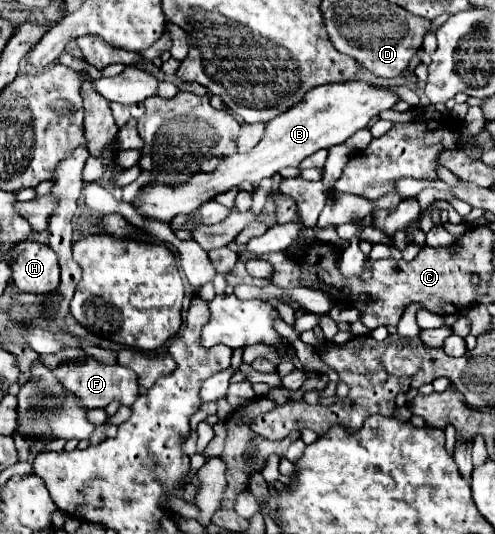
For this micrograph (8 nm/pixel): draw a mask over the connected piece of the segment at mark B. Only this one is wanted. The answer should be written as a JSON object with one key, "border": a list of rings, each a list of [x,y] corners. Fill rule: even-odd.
{"border":[[[362,80],[316,86],[310,92],[306,92],[303,100],[296,104],[296,108],[290,108],[276,116],[274,120],[270,120],[264,128],[260,142],[248,154],[244,156],[234,154],[222,158],[222,162],[212,174],[200,172],[190,180],[174,186],[166,186],[166,184],[148,186],[148,190],[134,200],[134,206],[148,218],[170,222],[176,214],[188,214],[196,210],[202,202],[208,202],[216,194],[232,190],[242,182],[254,184],[264,178],[272,178],[276,172],[280,172],[280,168],[300,166],[304,158],[312,156],[320,148],[332,148],[346,142],[356,130],[366,128],[372,116],[392,108],[396,102],[398,96],[392,94],[388,88],[372,86]],[[140,198],[144,198],[144,202],[140,202]]]}

